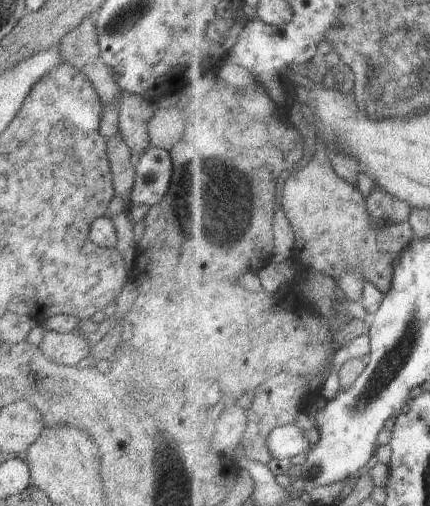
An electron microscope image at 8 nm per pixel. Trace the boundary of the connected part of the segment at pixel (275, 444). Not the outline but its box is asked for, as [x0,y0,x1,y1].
[268,424,309,464]

